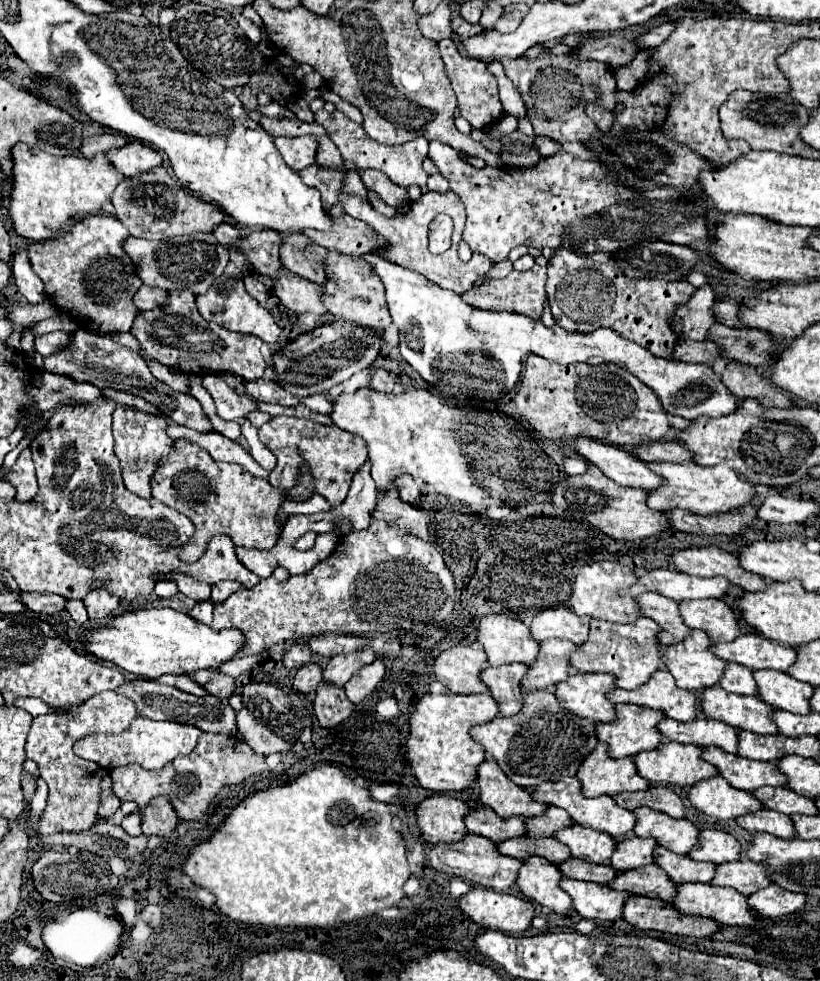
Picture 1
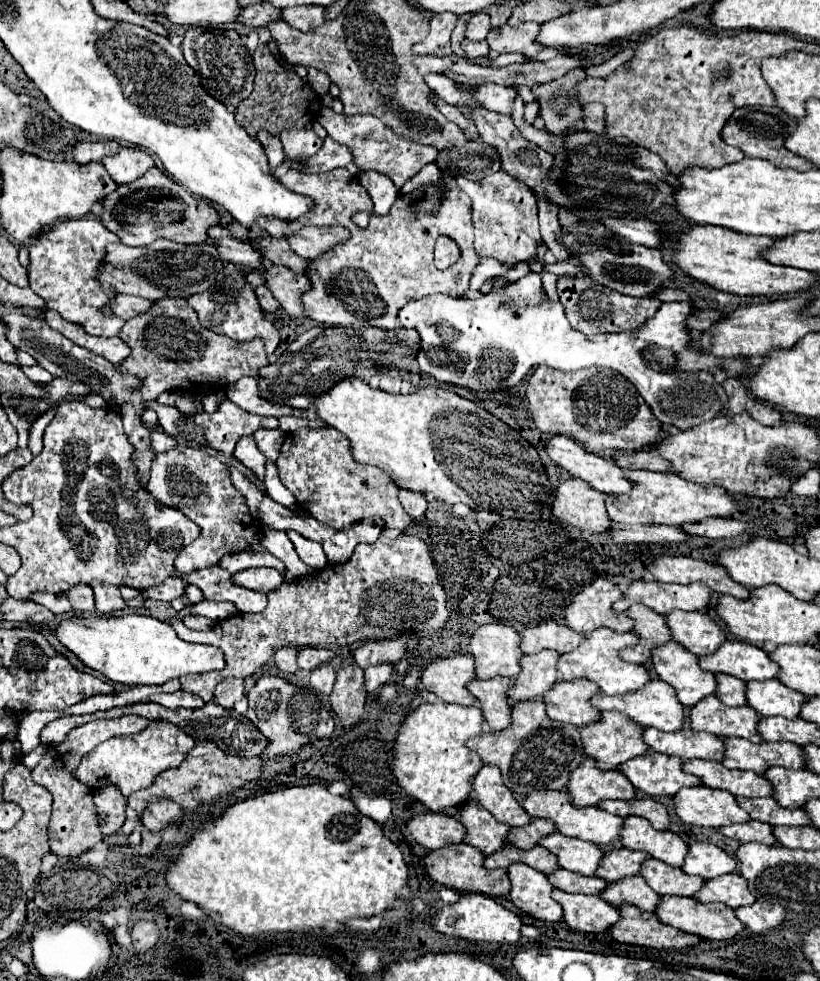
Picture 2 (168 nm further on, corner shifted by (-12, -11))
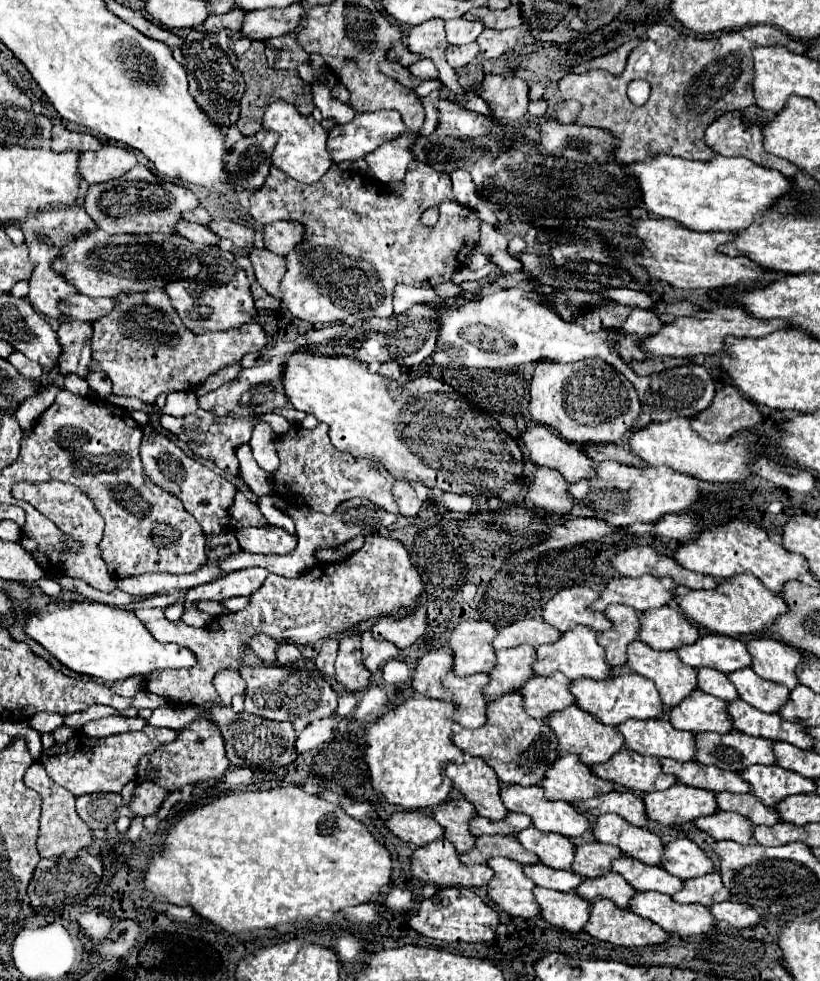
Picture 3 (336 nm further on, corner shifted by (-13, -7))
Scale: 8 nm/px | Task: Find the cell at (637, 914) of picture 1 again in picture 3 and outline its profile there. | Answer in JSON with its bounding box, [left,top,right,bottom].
[584,899,670,947]

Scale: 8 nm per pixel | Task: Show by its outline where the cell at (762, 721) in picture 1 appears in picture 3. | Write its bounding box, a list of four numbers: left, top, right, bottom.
[670,691,732,733]

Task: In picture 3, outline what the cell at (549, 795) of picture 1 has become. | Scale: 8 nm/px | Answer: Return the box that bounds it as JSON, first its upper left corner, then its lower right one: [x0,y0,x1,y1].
[500,785,592,837]

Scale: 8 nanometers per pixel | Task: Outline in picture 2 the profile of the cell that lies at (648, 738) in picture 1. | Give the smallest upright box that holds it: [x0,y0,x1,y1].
[579,711,649,771]

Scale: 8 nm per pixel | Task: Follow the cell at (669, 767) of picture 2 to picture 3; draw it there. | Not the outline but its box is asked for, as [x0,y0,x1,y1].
[592,749,678,793]

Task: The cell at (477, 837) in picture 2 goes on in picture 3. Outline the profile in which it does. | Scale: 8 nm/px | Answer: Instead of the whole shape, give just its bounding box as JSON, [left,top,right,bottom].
[434,799,478,853]

